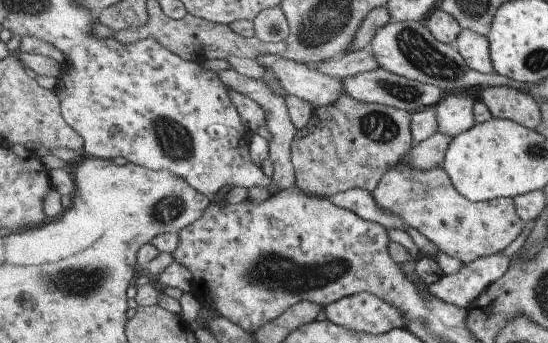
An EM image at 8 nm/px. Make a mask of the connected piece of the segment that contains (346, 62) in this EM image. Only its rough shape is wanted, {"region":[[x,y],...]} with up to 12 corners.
{"region":[[371,47],[316,65],[334,78],[380,68]]}

